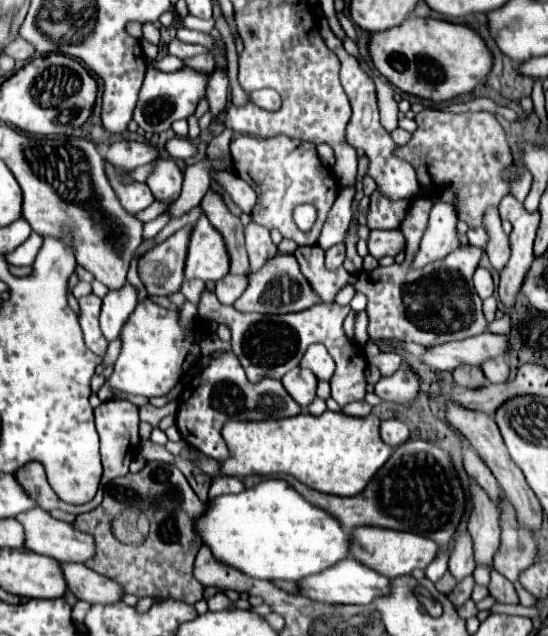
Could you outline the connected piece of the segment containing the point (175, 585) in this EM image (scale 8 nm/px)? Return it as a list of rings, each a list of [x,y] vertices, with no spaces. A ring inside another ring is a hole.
[[[147,462],[137,474],[115,478],[105,486],[105,496],[99,508],[79,514],[73,526],[89,532],[97,540],[97,554],[87,566],[115,582],[121,582],[123,590],[139,598],[151,596],[155,600],[181,598],[195,604],[203,600],[205,586],[193,578],[193,562],[201,548],[201,536],[195,530],[197,520],[205,514],[207,506],[191,490],[185,476],[175,464]],[[125,508],[137,508],[149,518],[149,534],[141,544],[123,544],[111,532],[111,516],[119,516]]]

